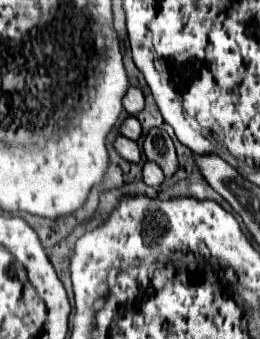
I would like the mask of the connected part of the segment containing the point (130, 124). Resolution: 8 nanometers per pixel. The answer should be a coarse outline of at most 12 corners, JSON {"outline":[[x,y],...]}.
{"outline":[[134,115],[126,117],[120,125],[120,135],[128,139],[140,137],[138,119]]}

